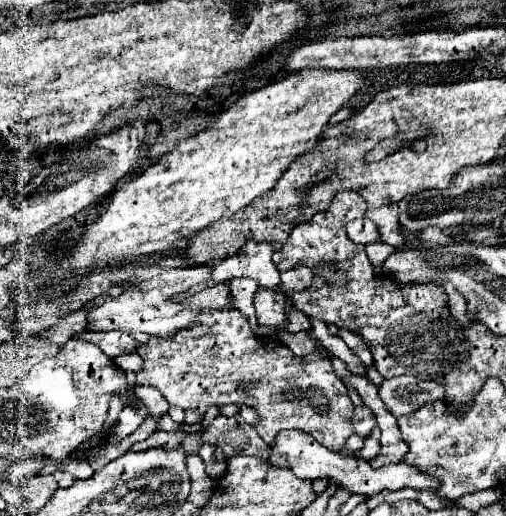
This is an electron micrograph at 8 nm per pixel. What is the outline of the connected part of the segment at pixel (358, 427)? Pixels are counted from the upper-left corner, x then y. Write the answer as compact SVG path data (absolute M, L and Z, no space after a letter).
M368 407L356 409L352 421L354 421L354 433L358 433L358 435L362 435L362 437L368 437L368 433L370 433L370 431L374 429L374 425L376 425L376 419L374 419L374 415L372 415L372 411L370 411Z

